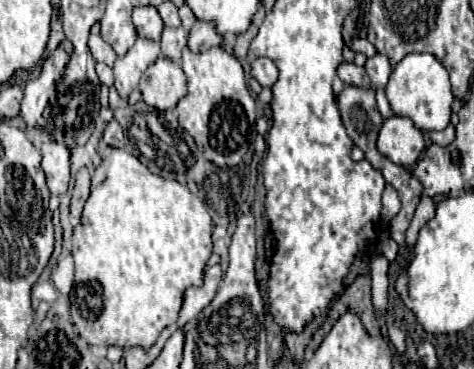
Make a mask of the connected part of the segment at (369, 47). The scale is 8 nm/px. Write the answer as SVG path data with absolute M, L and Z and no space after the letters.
M353 38L353 40L351 40L351 48L353 48L355 52L363 52L365 56L375 56L375 54L377 54L375 46L373 46L367 38Z

